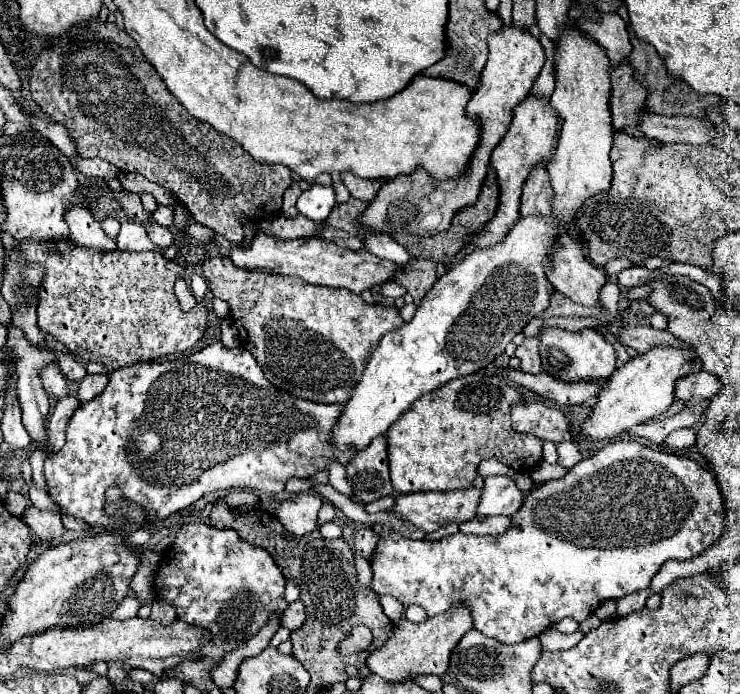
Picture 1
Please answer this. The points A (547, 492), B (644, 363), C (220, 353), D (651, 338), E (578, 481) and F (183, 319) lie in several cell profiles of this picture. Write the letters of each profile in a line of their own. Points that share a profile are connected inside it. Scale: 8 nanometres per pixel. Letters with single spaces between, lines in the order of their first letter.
A E
B
C
D
F

